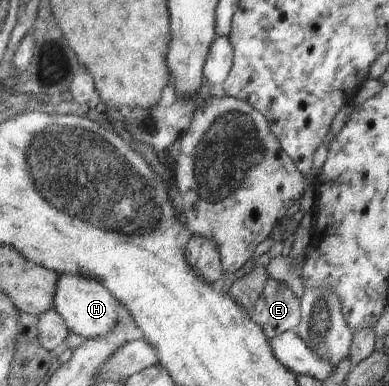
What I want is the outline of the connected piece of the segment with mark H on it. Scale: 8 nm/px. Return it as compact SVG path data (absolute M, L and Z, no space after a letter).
M65 272L59 274L55 284L54 308L66 320L67 326L72 332L79 334L84 339L103 338L115 326L123 311L120 300L97 278L89 278L85 274Z

